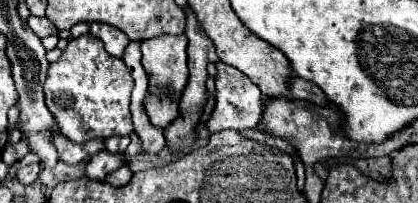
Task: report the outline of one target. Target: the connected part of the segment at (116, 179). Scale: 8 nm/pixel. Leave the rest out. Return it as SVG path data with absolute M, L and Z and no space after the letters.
M123 165L123 167L115 169L115 171L111 171L107 175L105 183L109 183L111 187L123 187L123 185L127 185L131 181L131 177L133 177L133 171L127 165Z

